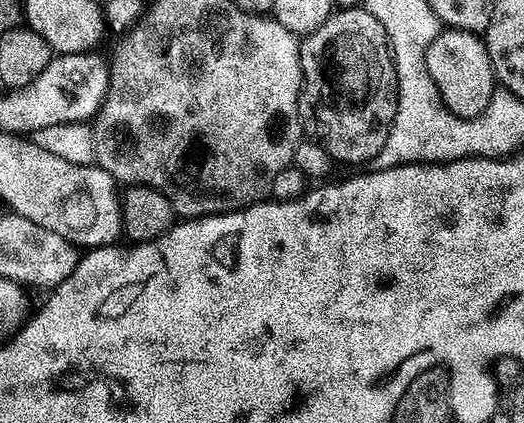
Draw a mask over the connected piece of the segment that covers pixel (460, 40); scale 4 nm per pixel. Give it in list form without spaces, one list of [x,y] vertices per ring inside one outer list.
[[[444,29],[433,40],[433,44],[429,44],[425,64],[448,112],[465,119],[475,118],[481,112],[485,112],[497,83],[486,41],[480,35],[478,38],[467,30]]]

